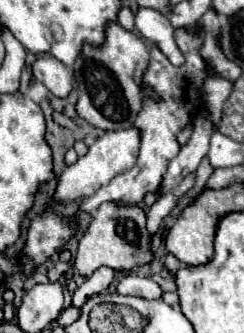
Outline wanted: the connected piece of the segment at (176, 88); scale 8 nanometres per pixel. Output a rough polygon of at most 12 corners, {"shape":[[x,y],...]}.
{"shape":[[175,30],[183,66],[151,46],[145,96],[133,126],[135,166],[81,202],[141,204],[157,192],[217,76],[199,54],[205,30]]}

